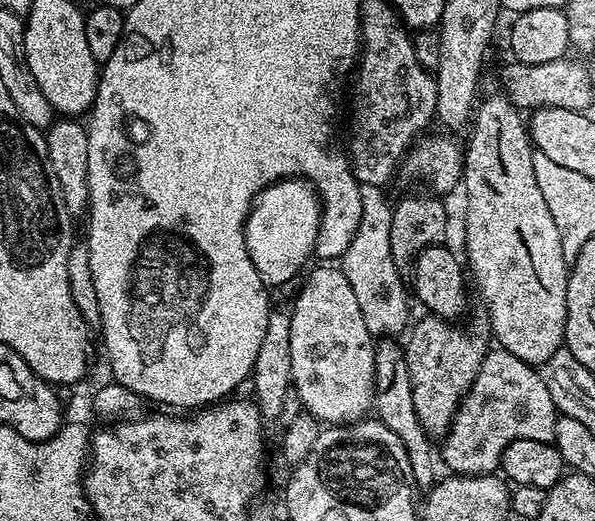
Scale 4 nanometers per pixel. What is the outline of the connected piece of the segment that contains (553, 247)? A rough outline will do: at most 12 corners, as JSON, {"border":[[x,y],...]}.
{"border":[[478,104],[465,253],[500,348],[564,346],[567,283],[526,118]]}

